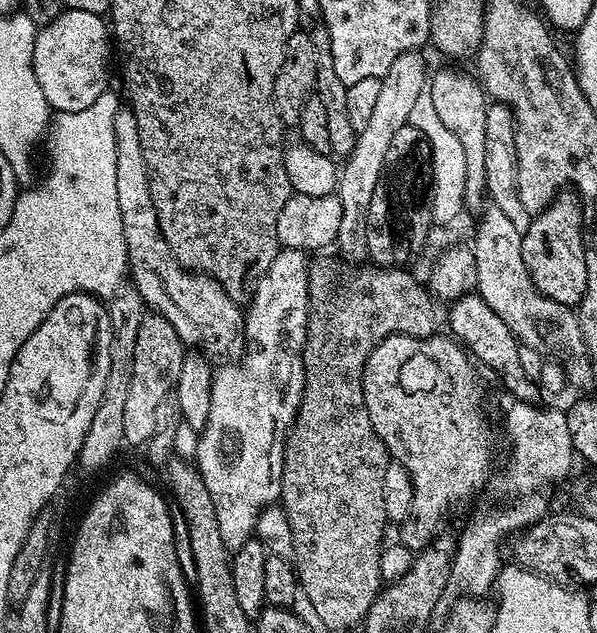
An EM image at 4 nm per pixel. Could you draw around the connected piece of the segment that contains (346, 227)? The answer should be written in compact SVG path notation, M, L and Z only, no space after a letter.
M419 50L407 51L390 65L390 69L380 80L378 101L374 104L374 114L366 129L356 136L356 144L352 152L343 160L339 168L339 179L334 192L342 205L341 224L338 225L338 235L335 246L348 259L356 259L365 254L364 230L370 209L370 197L374 197L374 189L378 185L378 177L382 173L382 165L386 162L386 149L390 149L390 141L394 141L394 133L398 129L409 126L408 118L414 110L418 97L426 91L426 71L424 75L424 59Z

